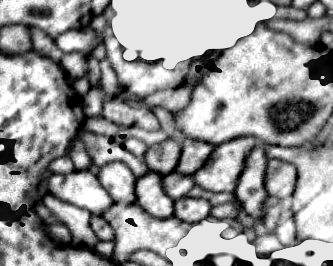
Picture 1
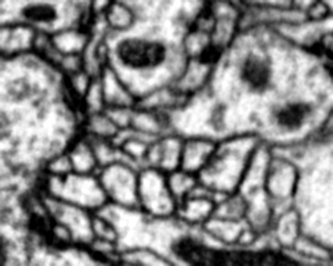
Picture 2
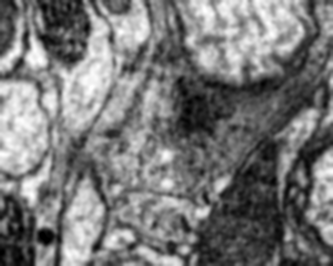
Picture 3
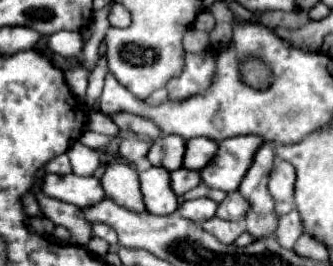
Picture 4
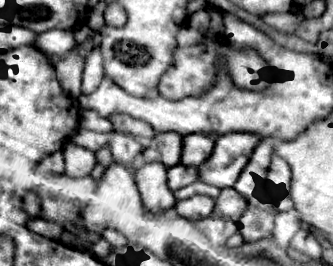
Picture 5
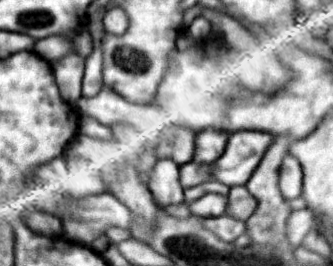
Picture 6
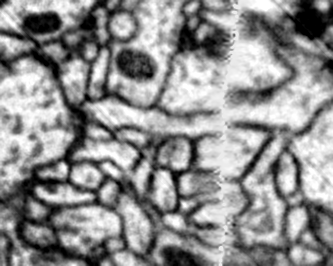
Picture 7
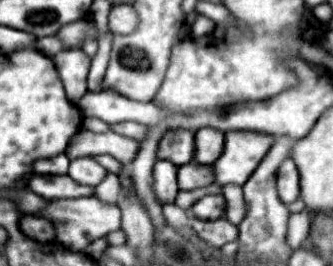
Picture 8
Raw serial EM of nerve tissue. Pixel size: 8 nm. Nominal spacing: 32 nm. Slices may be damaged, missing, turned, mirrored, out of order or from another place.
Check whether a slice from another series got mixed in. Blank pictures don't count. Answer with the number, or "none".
3

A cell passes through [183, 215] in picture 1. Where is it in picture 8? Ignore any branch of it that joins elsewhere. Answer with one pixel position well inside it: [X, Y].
[212, 208]

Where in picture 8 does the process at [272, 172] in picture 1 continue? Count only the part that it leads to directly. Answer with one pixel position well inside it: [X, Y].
[288, 178]

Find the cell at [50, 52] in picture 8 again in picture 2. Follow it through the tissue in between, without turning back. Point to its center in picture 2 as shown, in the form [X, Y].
[67, 43]

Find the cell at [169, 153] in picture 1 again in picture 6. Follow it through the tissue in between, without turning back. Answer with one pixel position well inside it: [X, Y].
[179, 141]

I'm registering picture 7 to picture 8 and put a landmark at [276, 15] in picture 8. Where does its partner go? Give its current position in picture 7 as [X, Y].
[276, 8]

